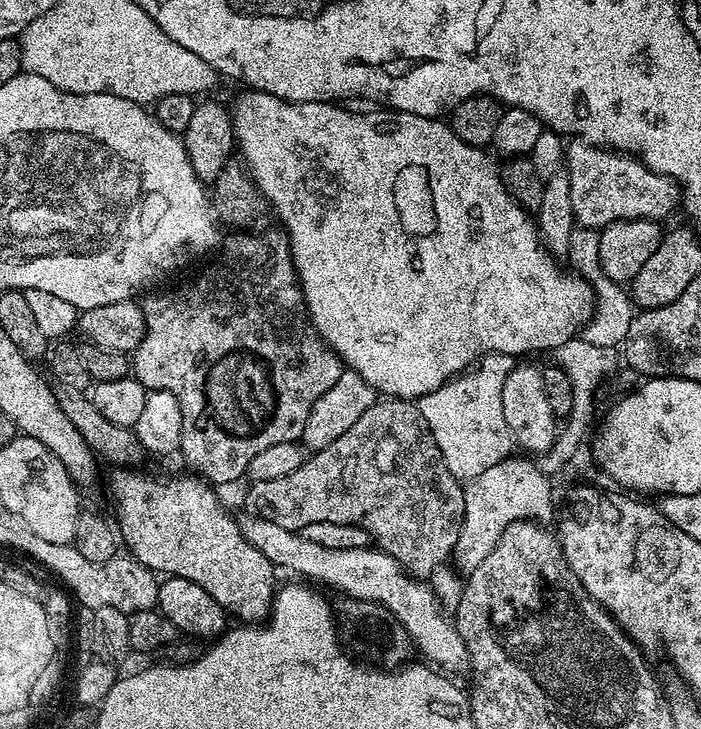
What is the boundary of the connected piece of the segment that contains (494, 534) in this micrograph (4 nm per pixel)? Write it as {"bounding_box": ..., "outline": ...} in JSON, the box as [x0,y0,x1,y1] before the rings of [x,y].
{"bounding_box":[451,456,555,574],"outline":[[[509,456],[465,483],[464,518],[458,542],[451,554],[455,569],[462,574],[473,572],[504,536],[506,526],[515,521],[530,520],[548,524],[555,517],[549,475],[541,472],[527,457]]]}

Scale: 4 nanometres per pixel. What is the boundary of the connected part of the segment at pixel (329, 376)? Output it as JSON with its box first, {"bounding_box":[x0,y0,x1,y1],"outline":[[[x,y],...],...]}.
{"bounding_box":[130,227,342,486],"outline":[[[261,227],[259,230],[240,230],[235,234],[223,237],[216,260],[207,261],[208,268],[204,268],[193,280],[172,288],[169,292],[157,291],[143,297],[144,321],[146,322],[146,334],[142,342],[136,347],[136,351],[130,356],[130,372],[142,387],[153,392],[166,390],[178,398],[178,406],[182,410],[182,442],[179,455],[189,464],[191,471],[202,480],[207,480],[213,486],[220,484],[232,484],[239,476],[247,473],[250,461],[262,450],[269,446],[278,446],[278,442],[299,441],[304,435],[304,427],[310,418],[310,410],[314,410],[314,402],[338,382],[342,371],[342,361],[336,355],[336,351],[328,345],[318,334],[318,330],[312,325],[312,318],[308,314],[308,307],[304,301],[304,295],[296,279],[296,267],[292,261],[292,247],[288,241],[288,234],[283,227]]]}

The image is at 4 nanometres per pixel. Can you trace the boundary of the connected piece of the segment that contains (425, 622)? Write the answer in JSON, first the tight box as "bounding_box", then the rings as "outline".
{"bounding_box":[241,514,469,673],"outline":[[[255,514],[245,515],[241,519],[242,534],[251,544],[258,546],[266,558],[277,569],[297,572],[297,577],[308,578],[330,584],[344,596],[353,596],[355,600],[369,600],[380,604],[397,620],[412,637],[415,651],[425,656],[429,665],[439,666],[445,673],[460,672],[469,667],[468,651],[454,627],[453,621],[446,615],[438,598],[432,593],[432,587],[423,579],[411,576],[390,554],[375,546],[355,548],[354,550],[329,550],[326,546],[317,546],[310,542],[303,531],[283,528],[278,522],[270,522]]]}

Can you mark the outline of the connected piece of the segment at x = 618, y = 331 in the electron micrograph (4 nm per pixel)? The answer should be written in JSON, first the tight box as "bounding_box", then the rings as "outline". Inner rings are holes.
{"bounding_box":[566,226,638,349],"outline":[[[577,226],[570,234],[570,250],[566,260],[567,263],[572,263],[571,271],[582,277],[591,286],[596,299],[596,309],[593,310],[592,317],[588,319],[588,323],[582,329],[582,338],[595,346],[619,349],[630,334],[630,322],[634,322],[634,318],[638,315],[638,309],[632,303],[629,289],[625,285],[606,278],[606,274],[602,270],[602,258],[598,251],[599,241],[600,234],[597,229]]]}

